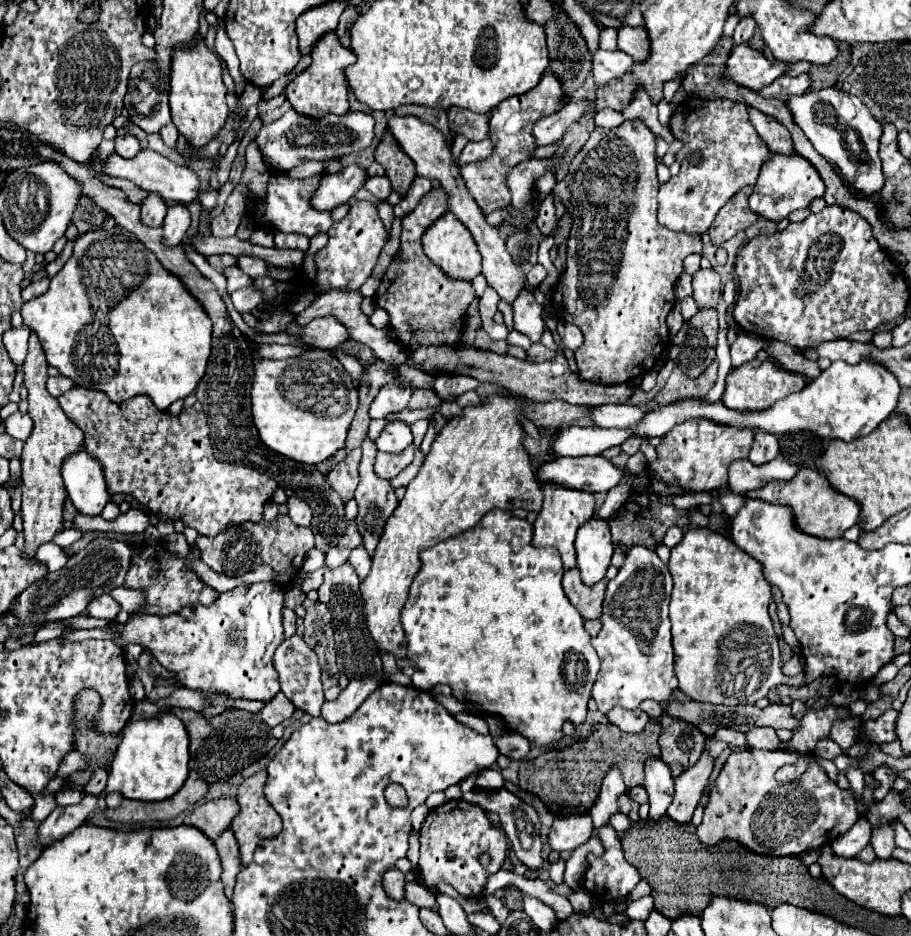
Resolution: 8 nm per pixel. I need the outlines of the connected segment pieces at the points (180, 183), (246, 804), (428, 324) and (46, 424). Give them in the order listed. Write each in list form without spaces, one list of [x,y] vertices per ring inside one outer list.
[[[142,149],[136,157],[132,159],[124,159],[120,157],[116,151],[110,153],[106,159],[100,161],[100,167],[106,175],[110,177],[118,177],[118,179],[126,179],[126,181],[132,181],[134,185],[138,185],[140,189],[144,191],[156,191],[160,193],[166,201],[176,201],[176,203],[192,203],[196,201],[196,195],[198,195],[198,177],[194,171],[190,171],[188,167],[184,165],[176,165],[172,163],[170,159],[162,157],[160,153],[152,151],[152,149]]]
[[[260,769],[238,787],[236,801],[240,805],[240,813],[232,819],[230,827],[240,845],[242,865],[248,865],[252,861],[254,849],[260,839],[276,837],[282,829],[280,815],[264,797],[266,775],[266,769]]]
[[[432,189],[424,195],[418,207],[404,217],[402,247],[392,265],[386,269],[376,293],[376,305],[390,313],[394,337],[408,349],[416,349],[420,345],[454,347],[462,331],[466,307],[474,299],[472,281],[452,281],[450,277],[444,277],[444,271],[440,271],[428,257],[424,257],[420,237],[444,211],[448,211],[446,193],[442,189]]]
[[[31,332],[28,353],[24,361],[24,373],[26,373],[24,385],[28,389],[28,415],[34,421],[34,429],[26,439],[24,451],[22,451],[22,477],[24,477],[22,519],[24,519],[24,537],[26,537],[26,547],[22,549],[24,557],[32,557],[38,545],[52,541],[54,533],[62,529],[62,507],[66,499],[66,487],[60,475],[60,467],[62,467],[62,461],[70,453],[78,451],[84,443],[82,429],[66,417],[66,413],[60,409],[58,399],[48,393],[46,369],[48,369],[48,363],[46,363],[42,345],[36,334]]]

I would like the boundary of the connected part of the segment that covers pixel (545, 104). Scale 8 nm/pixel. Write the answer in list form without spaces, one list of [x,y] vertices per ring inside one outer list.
[[[546,71],[542,75],[540,83],[532,91],[528,91],[520,97],[518,95],[510,97],[504,103],[500,103],[496,109],[492,109],[492,127],[490,127],[490,133],[488,133],[488,137],[494,143],[492,155],[486,157],[484,161],[468,163],[460,169],[460,175],[462,175],[464,183],[468,185],[468,191],[472,193],[478,207],[486,215],[496,211],[496,209],[506,209],[506,207],[512,205],[512,195],[510,195],[510,189],[506,185],[508,169],[516,167],[524,159],[532,159],[532,153],[538,149],[536,139],[532,135],[532,125],[538,119],[560,111],[570,101],[570,97],[562,91],[564,91],[562,81],[552,71]]]

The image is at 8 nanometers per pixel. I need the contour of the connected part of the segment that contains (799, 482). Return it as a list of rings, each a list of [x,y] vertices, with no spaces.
[[[800,469],[790,481],[772,481],[766,487],[762,487],[762,497],[770,503],[786,503],[794,511],[796,525],[810,535],[822,537],[822,539],[836,539],[842,537],[846,529],[858,523],[860,519],[860,503],[854,501],[848,495],[838,493],[828,479],[814,471],[814,469]]]

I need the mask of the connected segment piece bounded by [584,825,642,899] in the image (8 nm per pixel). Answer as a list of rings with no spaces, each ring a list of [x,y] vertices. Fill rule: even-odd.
[[[604,825],[598,829],[598,837],[606,849],[602,857],[588,853],[588,871],[584,875],[584,889],[590,893],[604,893],[606,897],[626,899],[626,895],[638,885],[642,879],[638,869],[624,859],[620,837],[610,827]]]

